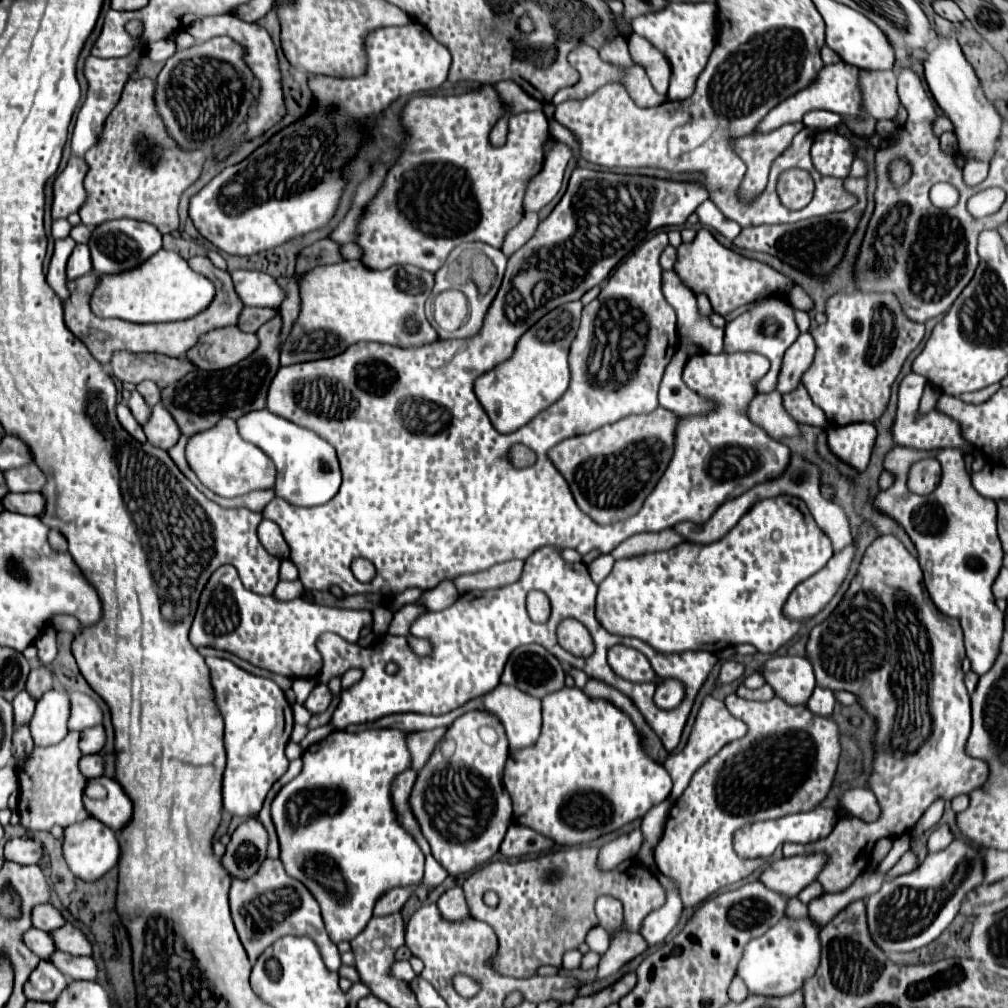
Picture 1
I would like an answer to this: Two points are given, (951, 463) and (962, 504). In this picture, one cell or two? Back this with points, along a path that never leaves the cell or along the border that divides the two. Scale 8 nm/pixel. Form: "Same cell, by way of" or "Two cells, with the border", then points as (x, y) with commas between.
Same cell, by way of (964, 497)

